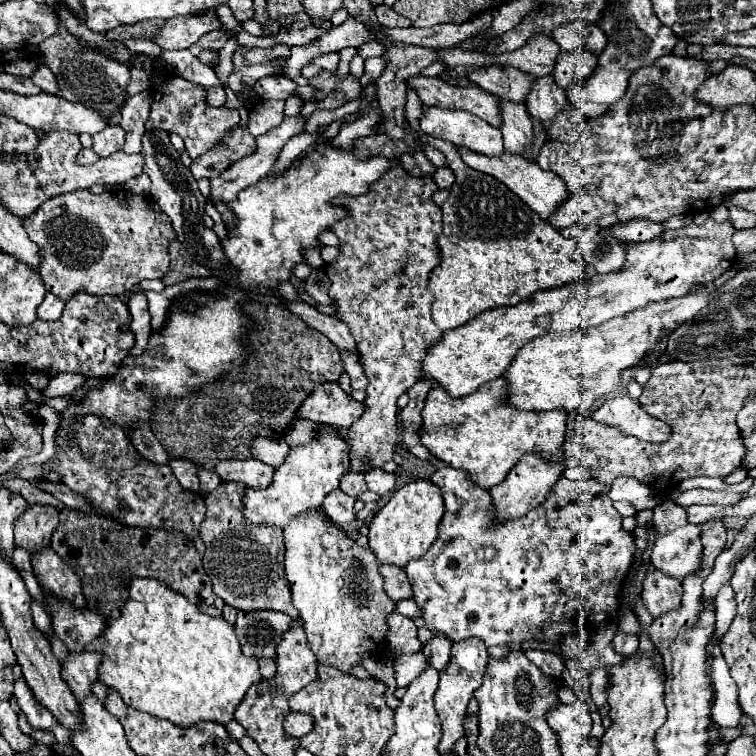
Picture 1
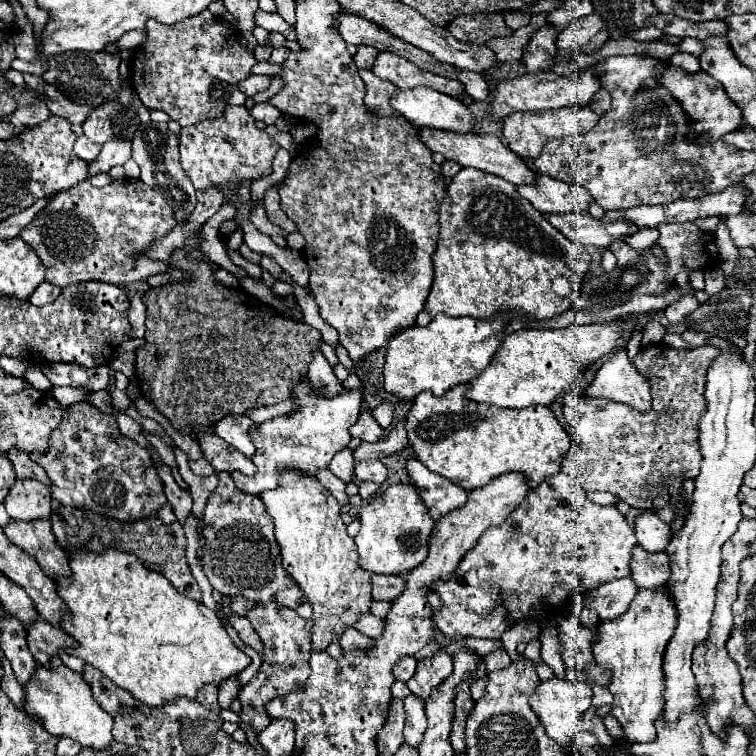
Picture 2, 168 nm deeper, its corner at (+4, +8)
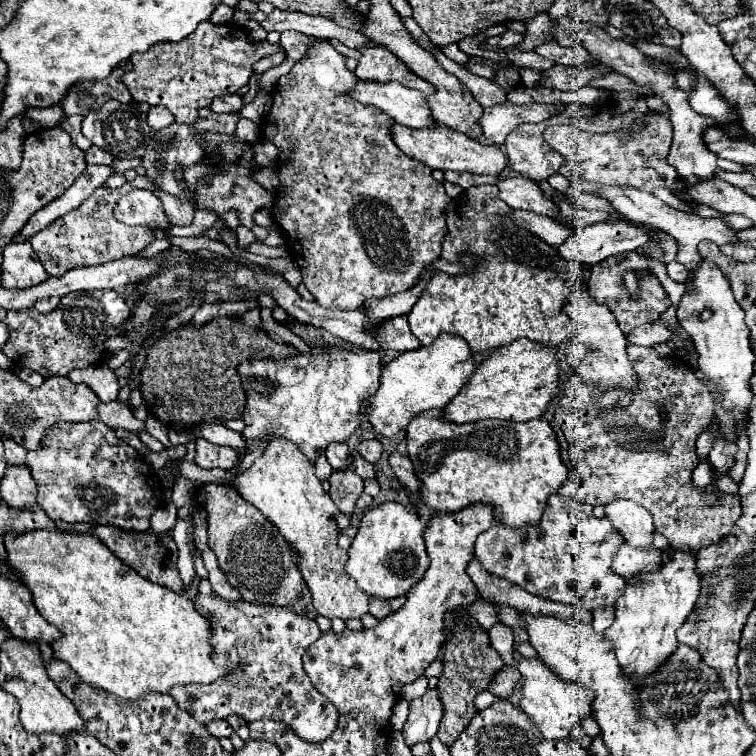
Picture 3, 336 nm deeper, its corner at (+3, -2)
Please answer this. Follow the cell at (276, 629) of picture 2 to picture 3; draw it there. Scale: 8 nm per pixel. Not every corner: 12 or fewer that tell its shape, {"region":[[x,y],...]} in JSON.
{"region":[[193,605],[235,671],[171,695],[201,723],[283,721],[309,741],[337,709],[301,663],[315,619],[277,605]]}

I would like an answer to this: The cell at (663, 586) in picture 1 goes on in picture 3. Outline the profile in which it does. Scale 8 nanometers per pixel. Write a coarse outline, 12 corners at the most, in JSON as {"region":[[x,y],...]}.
{"region":[[629,547],[613,561],[623,579],[661,571],[661,549]]}

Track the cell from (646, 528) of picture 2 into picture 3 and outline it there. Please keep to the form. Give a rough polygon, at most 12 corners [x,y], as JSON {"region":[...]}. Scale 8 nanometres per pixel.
{"region":[[615,501],[605,515],[629,545],[653,543],[645,507]]}

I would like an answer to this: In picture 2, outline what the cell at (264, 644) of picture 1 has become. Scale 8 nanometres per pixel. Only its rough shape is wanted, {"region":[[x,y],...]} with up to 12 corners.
{"region":[[232,597],[232,613],[246,615],[252,601],[246,597]]}

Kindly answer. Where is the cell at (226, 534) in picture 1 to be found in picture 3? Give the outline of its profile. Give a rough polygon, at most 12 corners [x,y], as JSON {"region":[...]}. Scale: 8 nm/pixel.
{"region":[[207,483],[209,547],[241,599],[315,619],[293,551],[233,487]]}

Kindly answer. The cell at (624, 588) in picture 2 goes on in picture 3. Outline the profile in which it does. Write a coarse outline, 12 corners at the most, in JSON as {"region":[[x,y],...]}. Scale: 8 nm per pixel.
{"region":[[475,559],[467,573],[491,603],[535,615],[577,619],[575,607],[535,597],[489,575]]}

